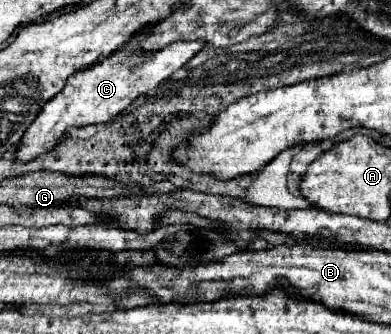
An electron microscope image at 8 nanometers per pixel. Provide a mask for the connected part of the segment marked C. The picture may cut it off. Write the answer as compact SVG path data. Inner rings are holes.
M178 41L148 55L146 53L138 55L136 51L124 49L112 53L110 57L106 57L96 65L90 65L74 73L72 77L68 77L64 89L44 105L44 111L40 111L40 115L32 121L32 125L24 133L24 139L16 147L16 161L32 161L42 153L52 151L52 147L56 147L56 143L60 143L74 127L110 123L116 115L128 109L134 99L154 91L176 69L186 65L202 47L204 41L182 41L182 43Z

